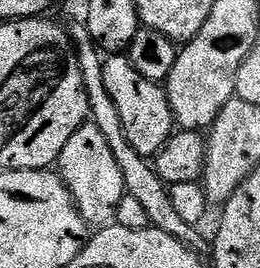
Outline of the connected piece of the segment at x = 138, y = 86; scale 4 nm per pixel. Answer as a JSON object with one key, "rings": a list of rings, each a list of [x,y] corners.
{"rings":[[[122,52],[111,53],[105,59],[104,88],[108,88],[108,96],[112,96],[112,101],[120,112],[120,121],[124,124],[124,136],[128,136],[128,144],[132,144],[132,148],[136,148],[142,158],[153,159],[176,130],[174,113],[165,89],[159,83],[140,76],[129,57]]]}

